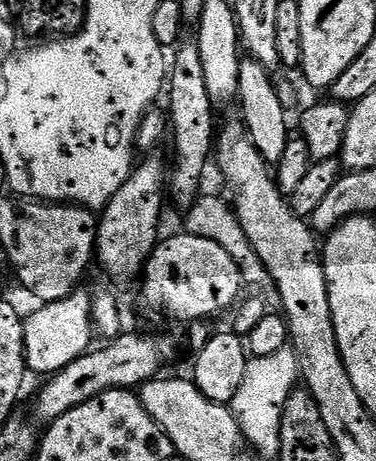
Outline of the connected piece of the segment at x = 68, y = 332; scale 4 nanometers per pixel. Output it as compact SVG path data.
M76 291L65 299L40 304L38 308L36 313L26 314L23 322L23 355L32 374L54 375L92 348L90 295L87 291Z

